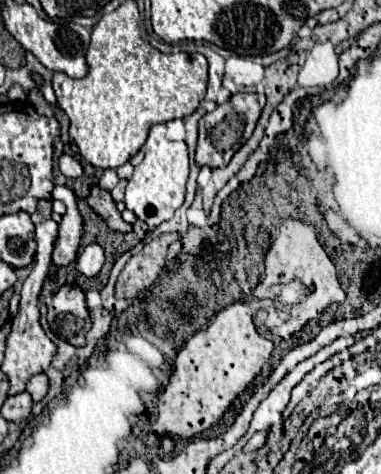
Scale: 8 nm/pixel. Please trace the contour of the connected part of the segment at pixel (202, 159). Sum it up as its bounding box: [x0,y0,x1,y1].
[196,94,266,168]

